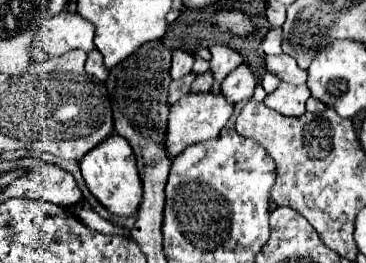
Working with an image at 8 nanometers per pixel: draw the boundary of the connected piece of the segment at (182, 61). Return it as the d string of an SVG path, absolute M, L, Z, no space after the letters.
M180 49L172 51L172 69L170 69L172 79L180 79L182 75L190 73L192 65L194 65L194 57L190 53L180 51Z

